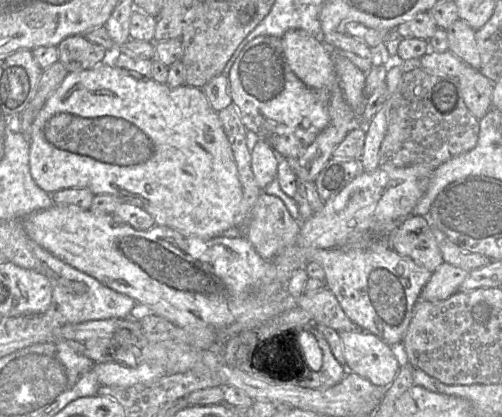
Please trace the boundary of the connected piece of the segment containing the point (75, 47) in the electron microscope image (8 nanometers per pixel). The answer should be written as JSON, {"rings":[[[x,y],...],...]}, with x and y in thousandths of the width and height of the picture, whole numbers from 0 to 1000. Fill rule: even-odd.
{"rings":[[[151,84],[129,91],[114,110],[118,149],[135,168],[165,170],[205,151],[213,120],[175,98],[167,86]]]}

